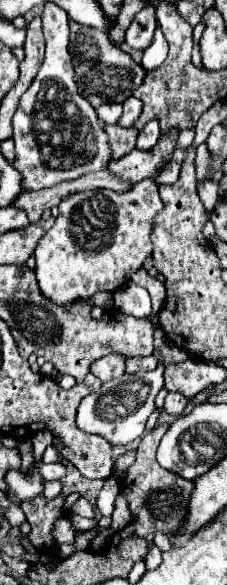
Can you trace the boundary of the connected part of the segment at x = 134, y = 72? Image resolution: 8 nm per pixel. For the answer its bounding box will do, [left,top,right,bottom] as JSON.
[70,21,146,107]

